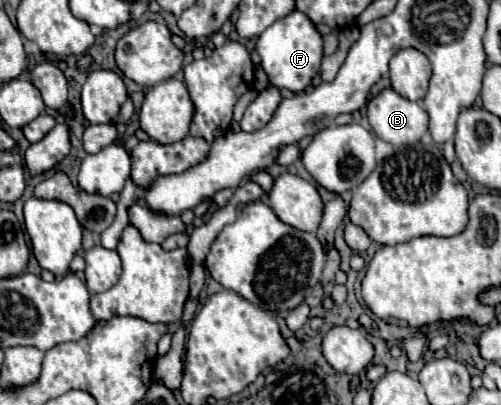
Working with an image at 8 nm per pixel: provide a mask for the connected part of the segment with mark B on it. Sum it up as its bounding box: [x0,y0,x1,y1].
[366,87,428,143]

